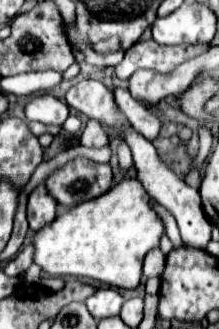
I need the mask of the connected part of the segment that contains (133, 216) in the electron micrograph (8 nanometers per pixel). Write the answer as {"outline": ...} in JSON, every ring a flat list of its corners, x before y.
{"outline":[[121,179,99,199,79,203,43,227,35,239,35,263,51,277,73,275,95,279,121,289,135,289,141,281,145,255,159,247,165,225,151,207,151,197,137,179]]}

